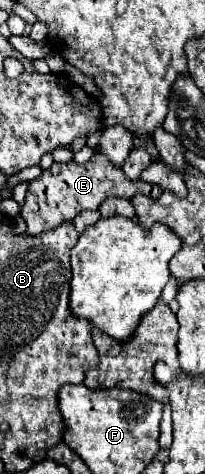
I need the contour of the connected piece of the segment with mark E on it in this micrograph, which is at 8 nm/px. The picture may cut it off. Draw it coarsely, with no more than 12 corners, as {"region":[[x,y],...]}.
{"region":[[105,155],[53,163],[29,183],[29,235],[73,221],[107,197],[153,197]]}

